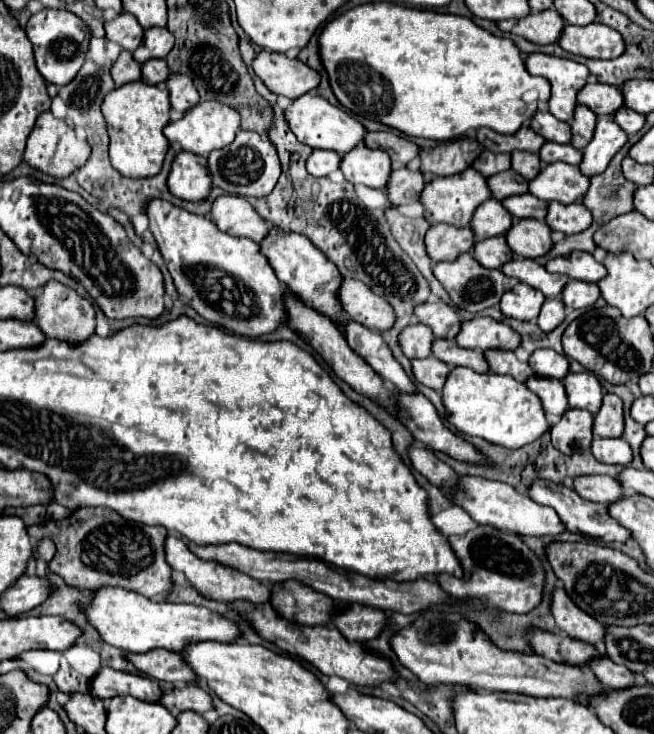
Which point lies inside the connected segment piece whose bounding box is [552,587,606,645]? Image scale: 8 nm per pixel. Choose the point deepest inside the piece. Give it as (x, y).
(579, 625)

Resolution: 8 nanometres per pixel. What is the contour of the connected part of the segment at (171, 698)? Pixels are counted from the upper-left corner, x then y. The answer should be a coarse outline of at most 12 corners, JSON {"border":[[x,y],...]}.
{"border":[[198,685],[178,687],[160,703],[172,713],[214,709],[208,691]]}

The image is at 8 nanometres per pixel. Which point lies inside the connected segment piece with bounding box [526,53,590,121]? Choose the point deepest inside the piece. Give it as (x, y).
(567, 77)

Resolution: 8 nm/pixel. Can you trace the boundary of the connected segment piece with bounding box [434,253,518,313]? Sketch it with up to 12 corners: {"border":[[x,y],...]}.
{"border":[[472,253],[436,263],[452,303],[470,313],[500,303],[518,281]]}

